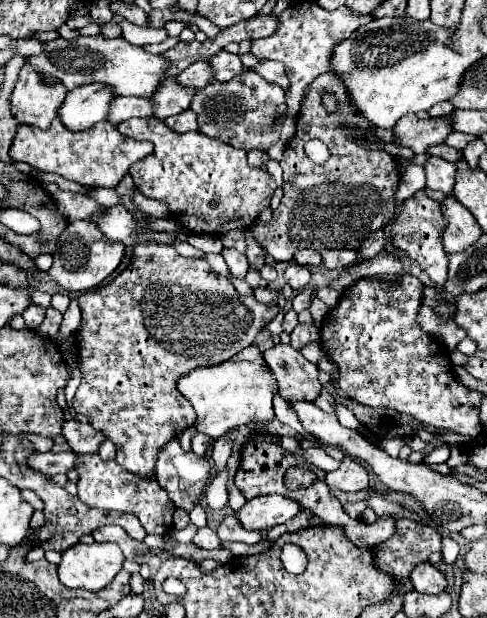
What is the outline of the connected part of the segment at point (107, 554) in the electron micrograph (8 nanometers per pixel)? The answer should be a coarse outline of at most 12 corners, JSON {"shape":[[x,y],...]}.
{"shape":[[78,543],[62,551],[66,587],[100,591],[122,569],[114,543]]}

